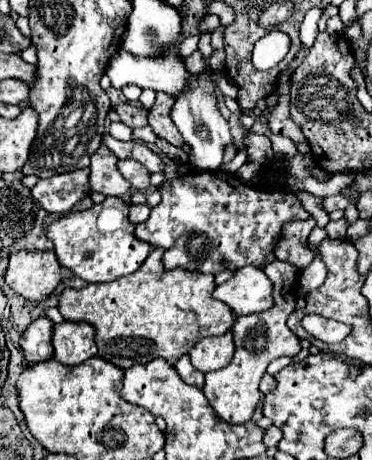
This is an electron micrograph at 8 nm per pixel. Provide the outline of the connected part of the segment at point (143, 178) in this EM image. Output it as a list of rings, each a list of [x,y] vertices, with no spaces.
[[[119,160],[117,162],[117,170],[123,174],[125,180],[131,182],[131,188],[133,190],[139,190],[139,192],[147,192],[149,190],[149,172],[143,164],[135,162],[135,160]]]

